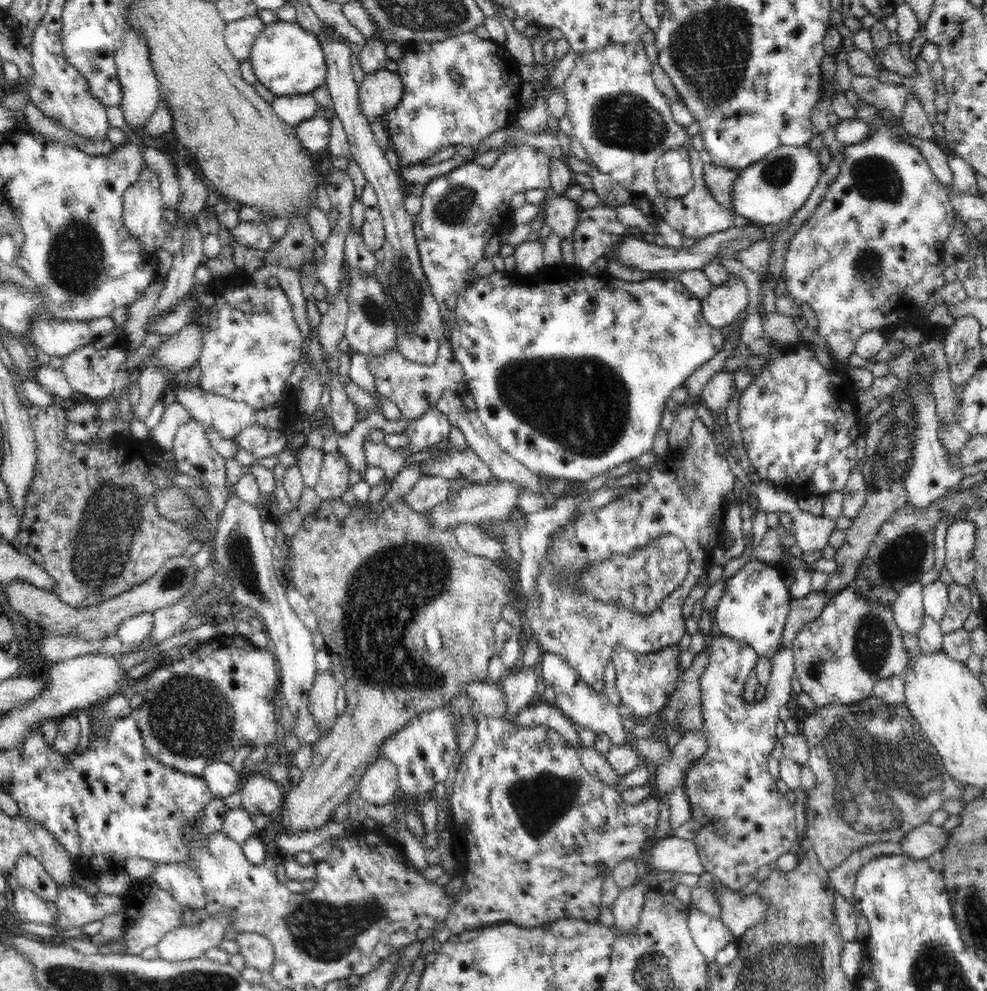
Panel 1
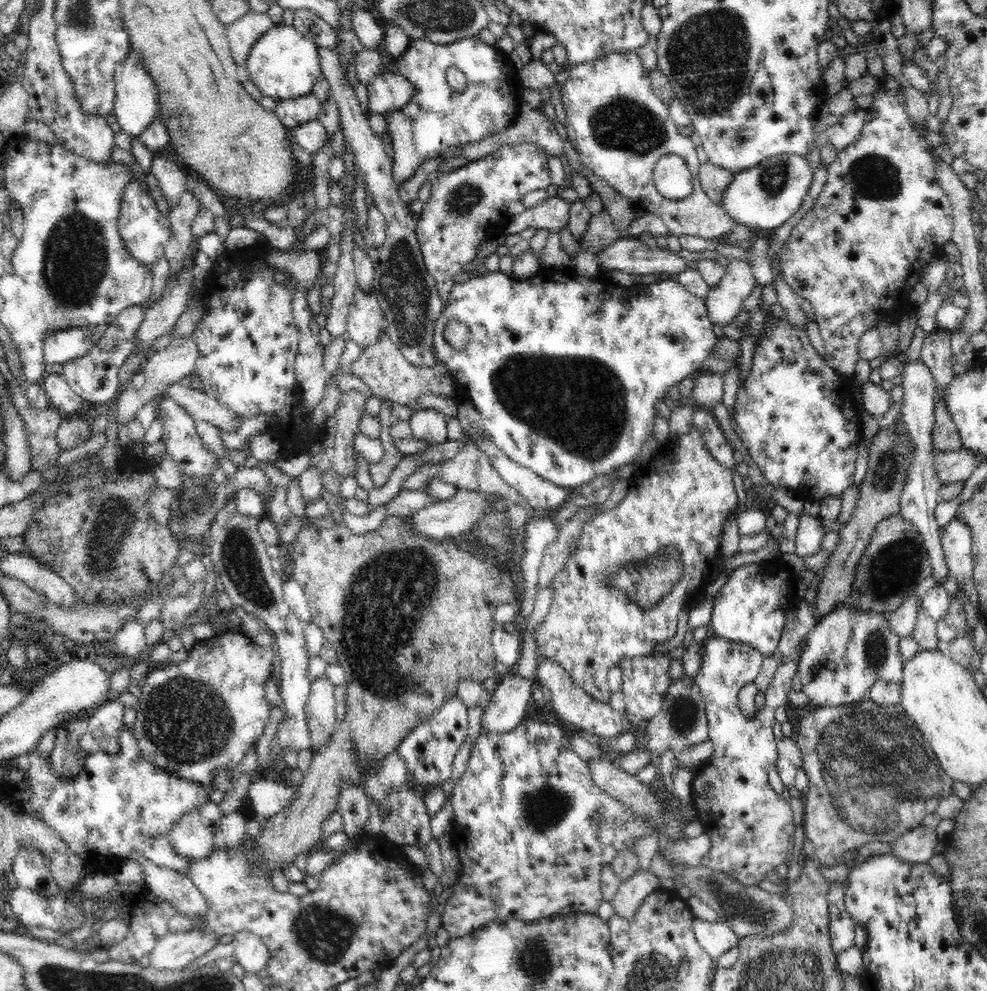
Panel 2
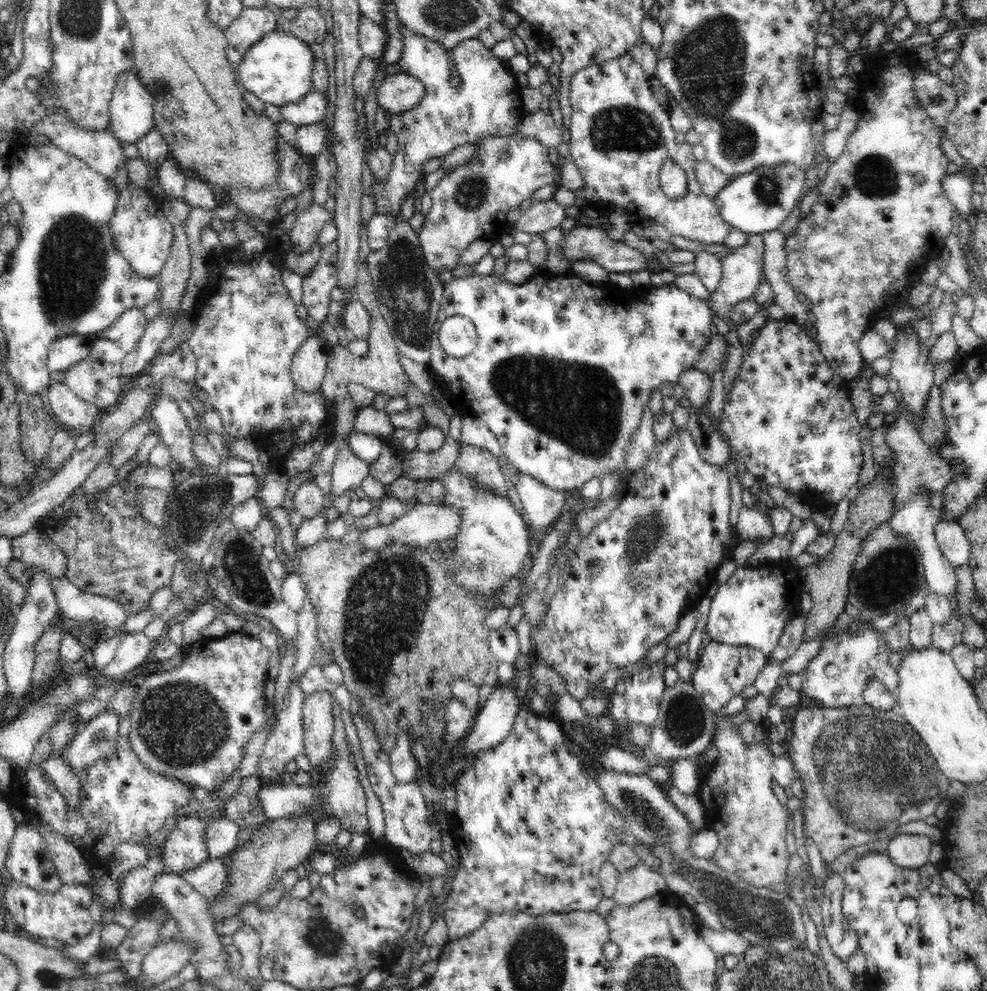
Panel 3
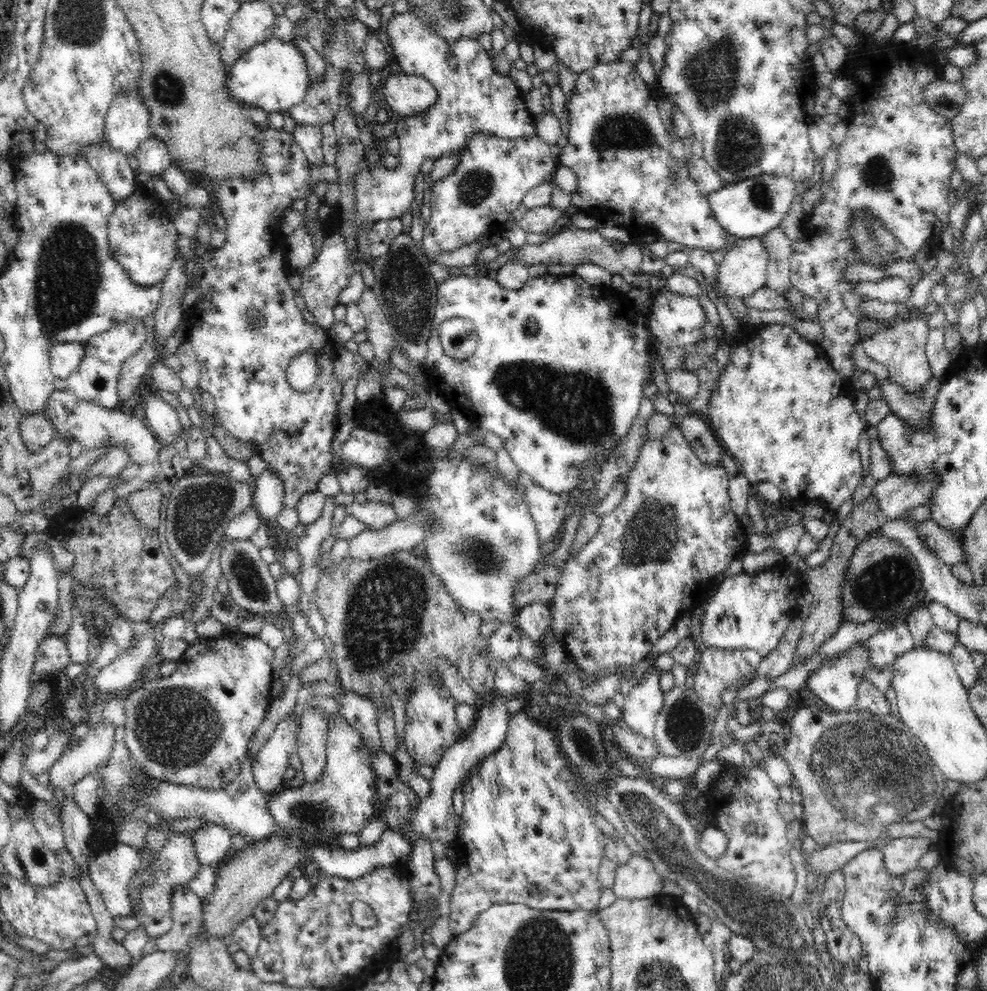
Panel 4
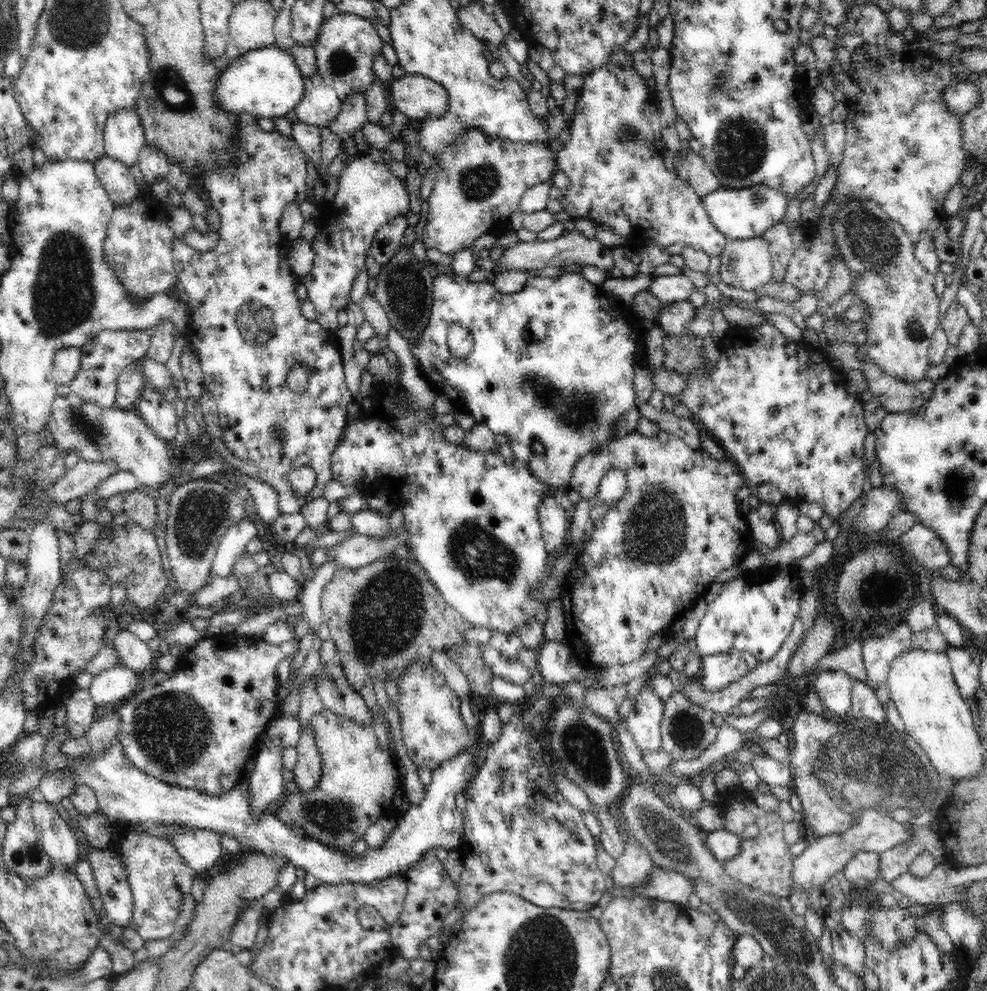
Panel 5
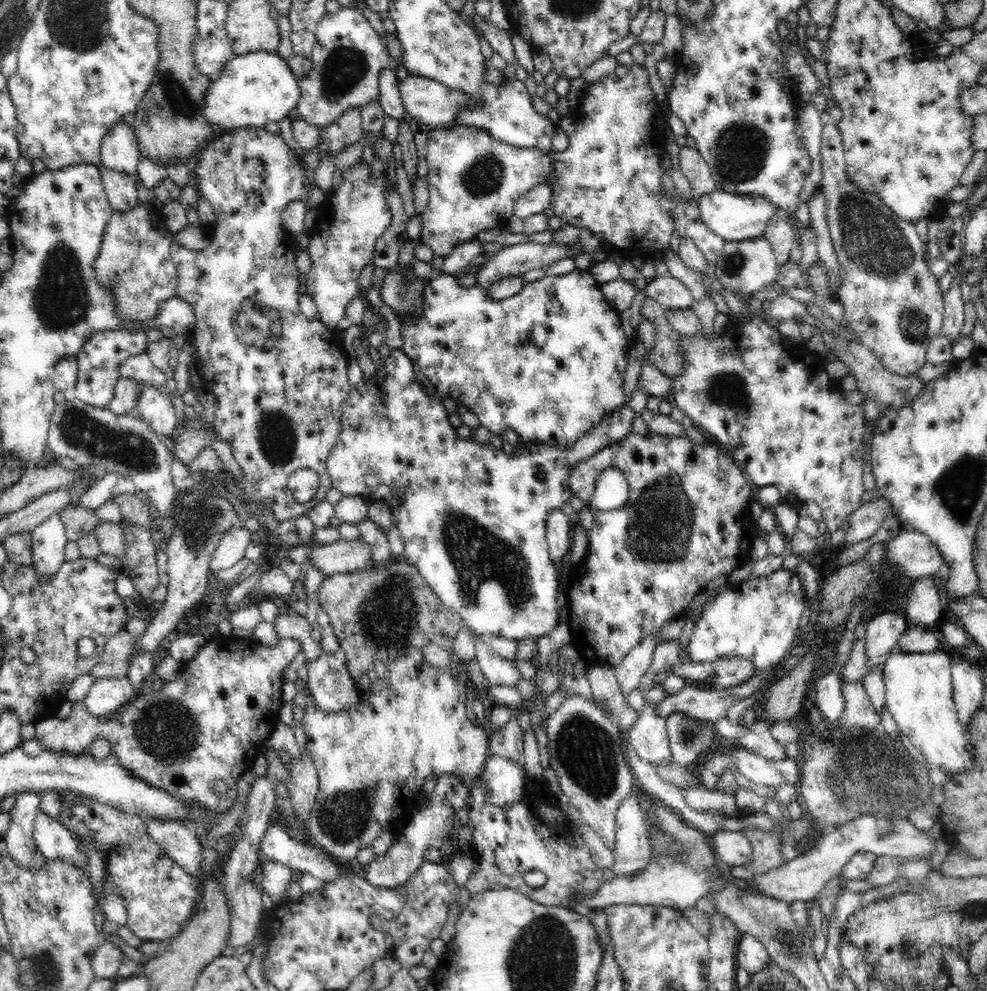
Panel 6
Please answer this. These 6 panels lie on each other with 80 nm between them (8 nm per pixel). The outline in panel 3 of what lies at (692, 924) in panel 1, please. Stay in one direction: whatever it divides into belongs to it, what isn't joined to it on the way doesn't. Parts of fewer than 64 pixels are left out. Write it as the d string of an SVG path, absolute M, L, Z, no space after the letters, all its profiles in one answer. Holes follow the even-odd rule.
M702 925L699 928L699 935L718 958L722 958L726 954L734 954L736 957L743 956L750 946L749 940L726 927L718 931L718 929L712 929L708 925Z

